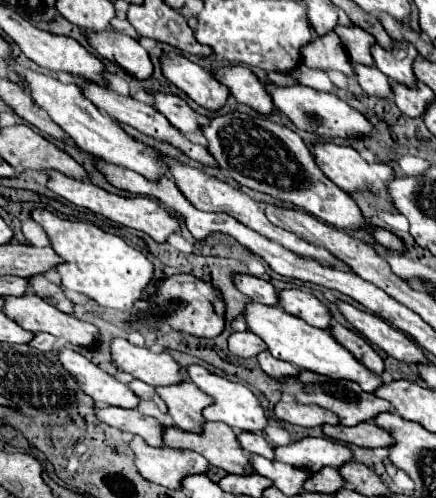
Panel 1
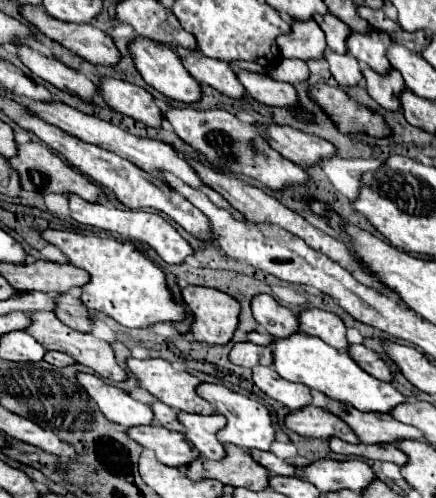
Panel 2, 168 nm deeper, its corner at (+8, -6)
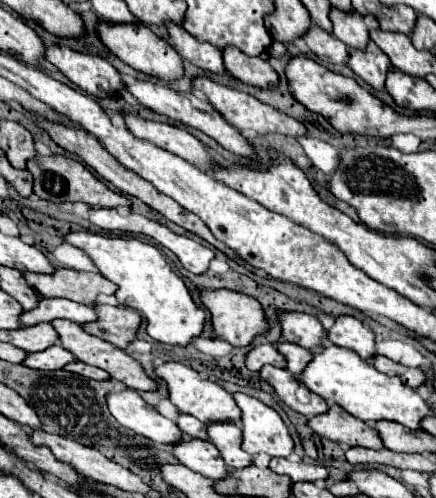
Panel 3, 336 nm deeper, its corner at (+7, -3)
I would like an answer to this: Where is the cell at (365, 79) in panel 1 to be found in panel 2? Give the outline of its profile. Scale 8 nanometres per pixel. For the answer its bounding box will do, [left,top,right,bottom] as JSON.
[326,51,362,87]

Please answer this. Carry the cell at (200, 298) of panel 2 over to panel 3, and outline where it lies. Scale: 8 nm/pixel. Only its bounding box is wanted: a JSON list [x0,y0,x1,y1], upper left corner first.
[201,288,269,346]

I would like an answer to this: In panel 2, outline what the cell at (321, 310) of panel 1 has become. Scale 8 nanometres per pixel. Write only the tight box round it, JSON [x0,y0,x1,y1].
[298,309,348,351]

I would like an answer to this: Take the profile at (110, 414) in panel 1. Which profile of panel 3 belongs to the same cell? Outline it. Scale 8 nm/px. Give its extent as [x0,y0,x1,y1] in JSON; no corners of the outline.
[173,440,229,480]

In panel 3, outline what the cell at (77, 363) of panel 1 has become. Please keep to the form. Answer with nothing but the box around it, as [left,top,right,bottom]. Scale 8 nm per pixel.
[107,390,183,446]

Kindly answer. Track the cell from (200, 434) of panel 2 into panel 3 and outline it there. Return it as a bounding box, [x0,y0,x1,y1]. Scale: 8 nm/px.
[209,422,253,468]

